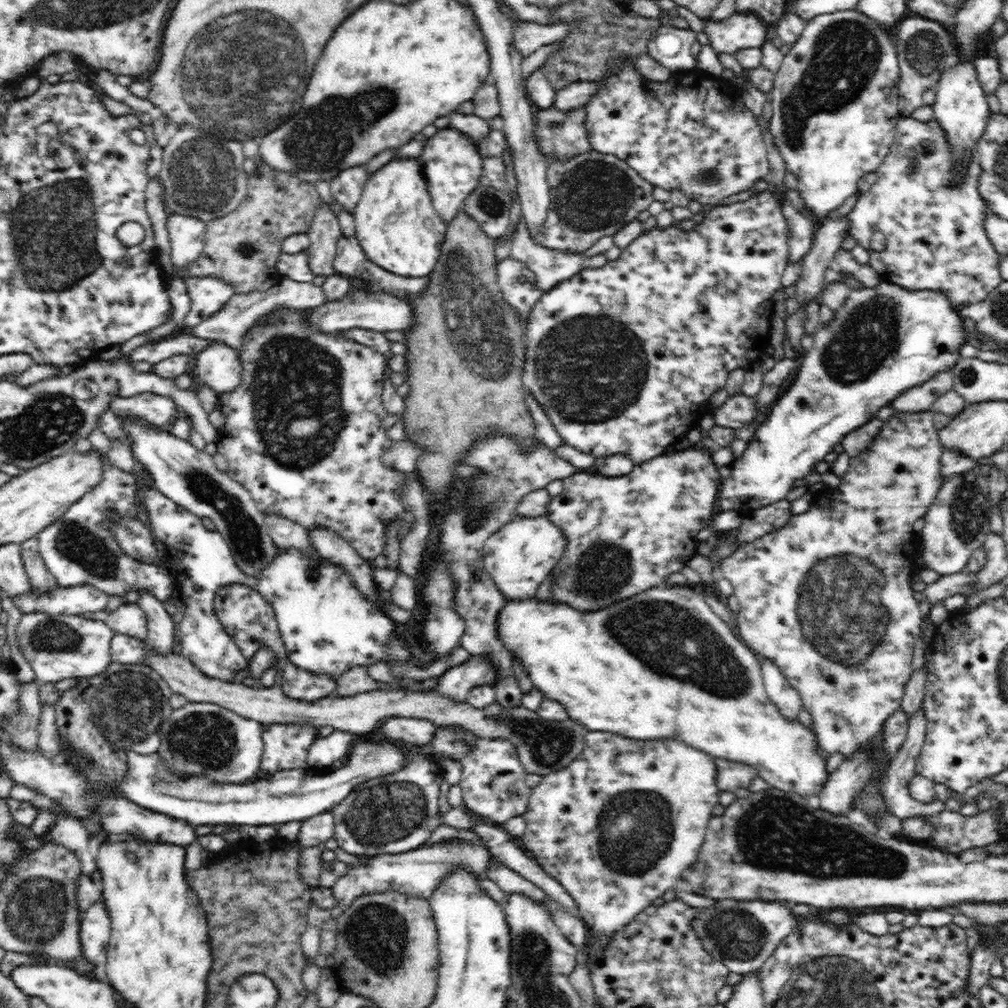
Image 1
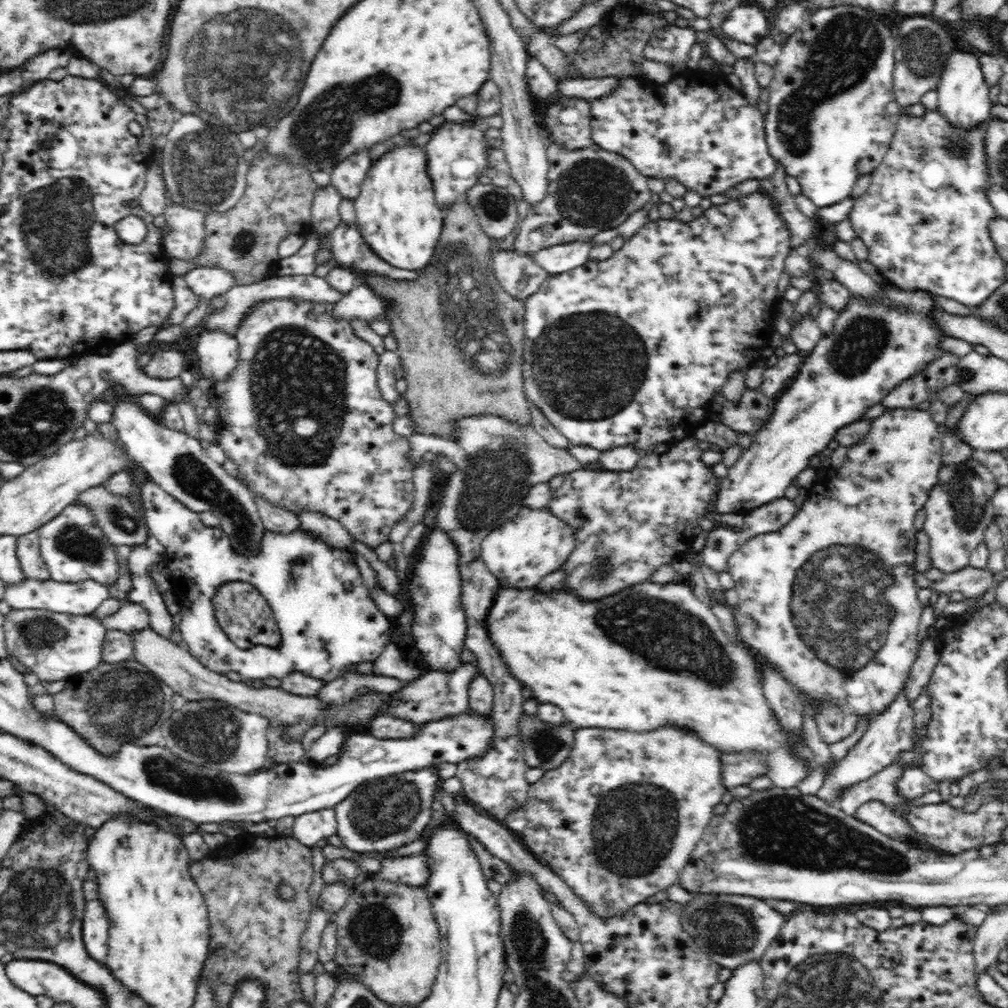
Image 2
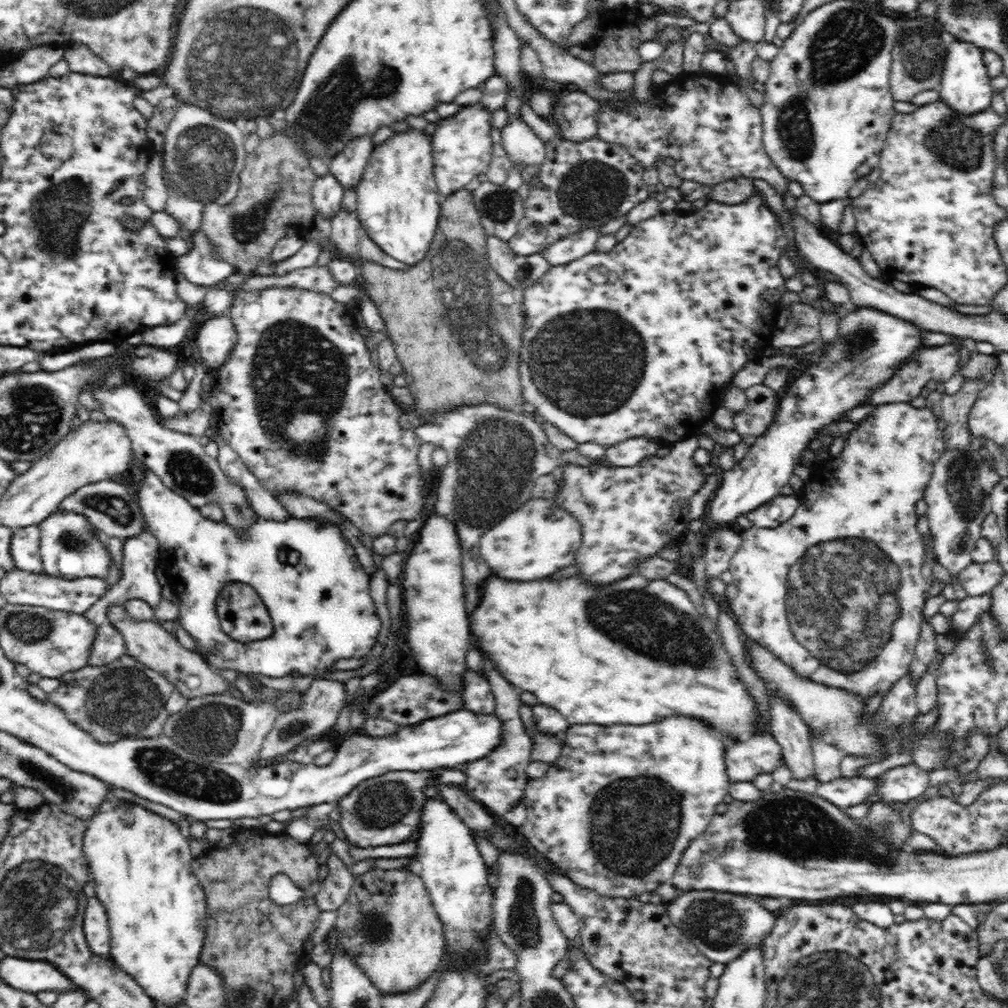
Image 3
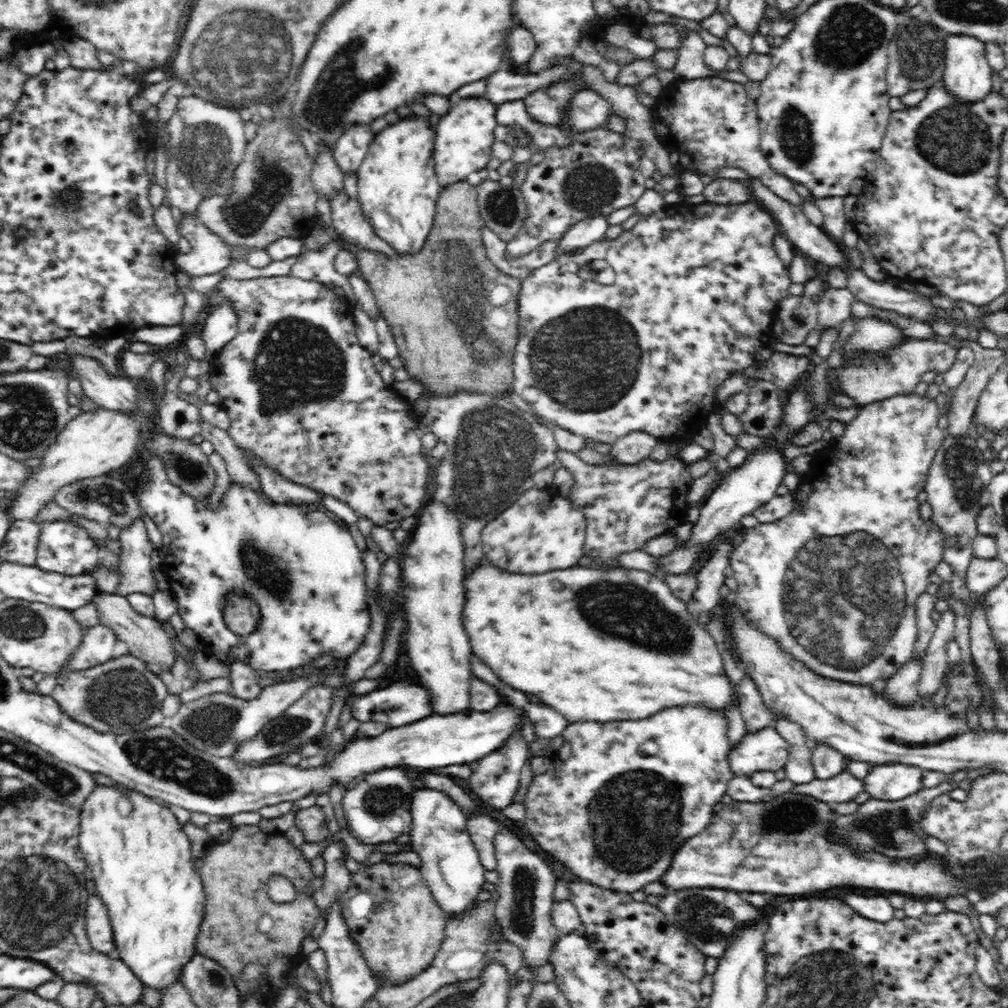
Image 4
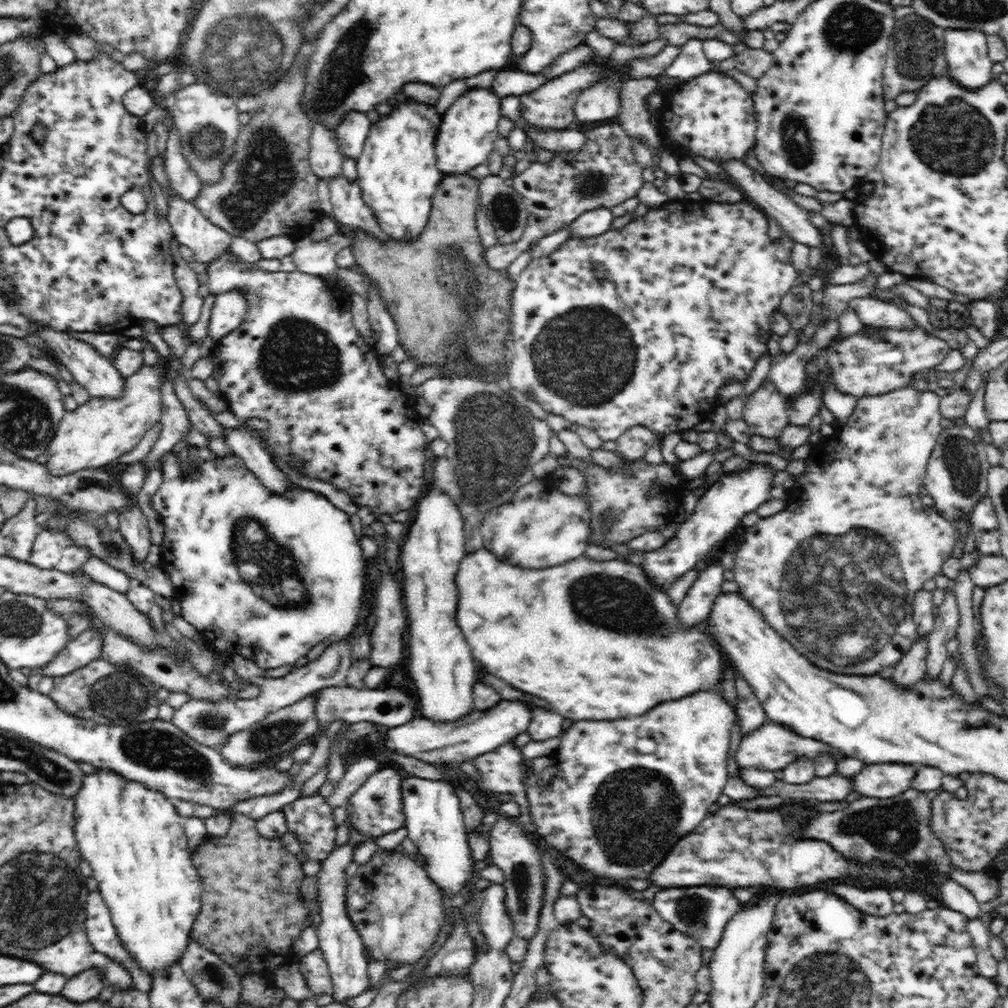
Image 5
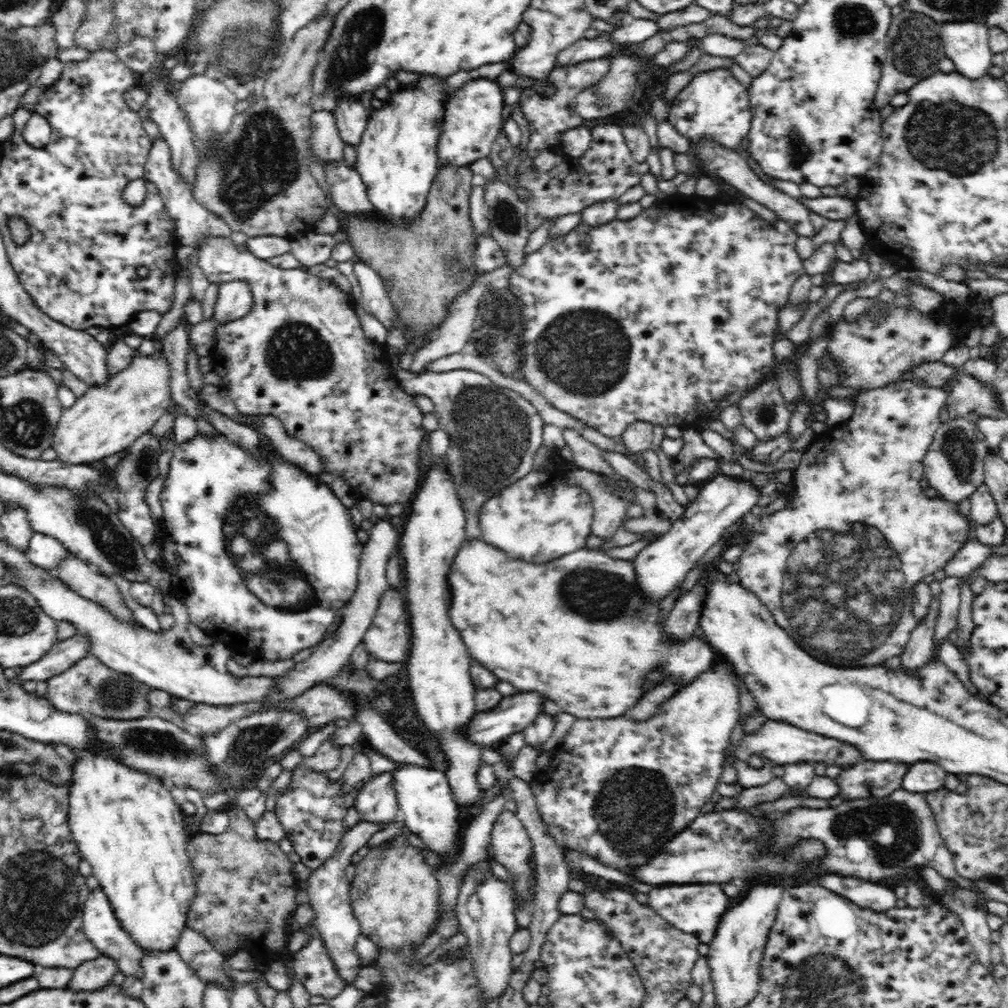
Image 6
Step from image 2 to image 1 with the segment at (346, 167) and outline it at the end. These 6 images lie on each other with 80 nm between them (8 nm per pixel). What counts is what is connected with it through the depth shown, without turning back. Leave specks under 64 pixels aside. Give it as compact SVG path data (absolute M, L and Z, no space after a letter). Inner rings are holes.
M361 165L344 170L341 174L338 174L337 178L330 181L330 191L332 197L338 203L337 206L354 214L368 178L368 168Z

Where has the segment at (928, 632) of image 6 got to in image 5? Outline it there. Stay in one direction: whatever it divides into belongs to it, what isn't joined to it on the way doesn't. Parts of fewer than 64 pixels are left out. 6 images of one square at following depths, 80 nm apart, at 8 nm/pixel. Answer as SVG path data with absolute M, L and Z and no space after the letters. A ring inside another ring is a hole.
M917 636L910 651L898 662L890 679L902 687L912 689L925 678L926 660L928 658L928 640L926 636Z

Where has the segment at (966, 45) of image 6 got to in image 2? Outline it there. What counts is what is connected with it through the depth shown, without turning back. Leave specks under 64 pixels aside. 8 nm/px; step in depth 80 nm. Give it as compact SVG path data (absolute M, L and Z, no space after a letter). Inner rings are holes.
M952 50L946 66L939 78L937 90L937 111L946 117L952 126L970 130L992 118L990 109L993 103L989 97L989 88L978 60L978 55L968 51Z

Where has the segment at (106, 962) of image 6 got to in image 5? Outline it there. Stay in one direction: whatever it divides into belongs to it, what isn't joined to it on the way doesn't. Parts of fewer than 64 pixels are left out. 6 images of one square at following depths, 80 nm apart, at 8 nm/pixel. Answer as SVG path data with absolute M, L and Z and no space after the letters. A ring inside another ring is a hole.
M90 968L68 979L60 993L68 1002L82 1004L86 1000L97 998L104 986L105 980L101 976L101 970Z

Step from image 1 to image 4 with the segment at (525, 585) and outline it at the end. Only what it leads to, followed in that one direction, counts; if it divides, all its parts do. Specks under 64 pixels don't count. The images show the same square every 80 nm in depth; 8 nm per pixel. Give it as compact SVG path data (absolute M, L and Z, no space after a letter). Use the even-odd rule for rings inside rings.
M532 486L514 501L514 506L502 510L492 518L481 532L483 554L492 566L509 571L510 574L544 574L550 570L562 570L577 564L583 556L586 534L585 514L568 498L554 494L550 489L536 489Z

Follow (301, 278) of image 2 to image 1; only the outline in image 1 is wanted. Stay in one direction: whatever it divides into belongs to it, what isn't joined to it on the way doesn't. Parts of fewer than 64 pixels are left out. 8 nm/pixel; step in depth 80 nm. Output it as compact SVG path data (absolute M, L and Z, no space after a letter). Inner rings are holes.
M280 276L281 281L272 288L268 288L266 292L250 292L250 294L232 294L229 302L210 318L206 318L204 322L200 322L196 327L190 328L192 336L210 340L218 340L225 342L238 353L242 352L242 340L246 330L255 326L261 318L269 315L277 309L291 309L294 311L304 311L306 309L316 309L322 304L326 304L326 297L322 287L318 287L311 282L298 282L288 277Z

